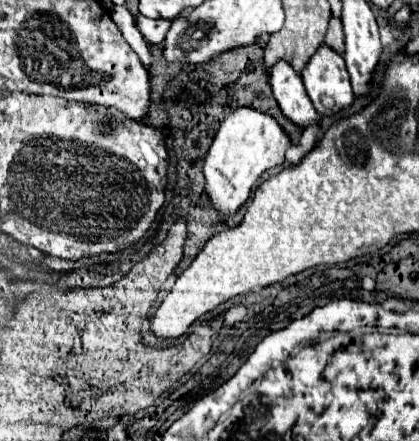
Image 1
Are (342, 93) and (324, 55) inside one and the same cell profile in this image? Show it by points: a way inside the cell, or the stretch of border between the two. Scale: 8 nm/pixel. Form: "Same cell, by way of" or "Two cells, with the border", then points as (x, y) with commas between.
Same cell, by way of (338, 88), (333, 74)

